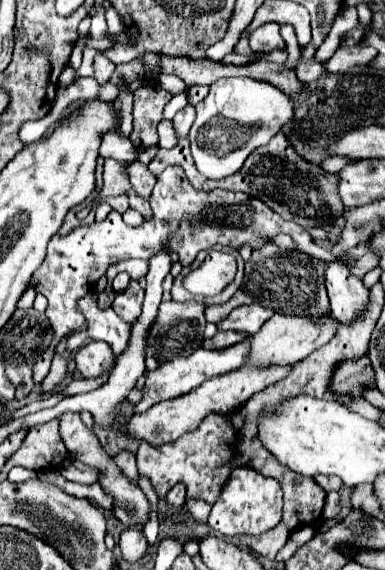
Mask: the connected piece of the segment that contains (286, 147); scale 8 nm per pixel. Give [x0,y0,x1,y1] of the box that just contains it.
[147,133,343,229]

